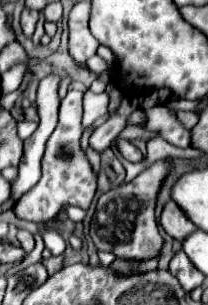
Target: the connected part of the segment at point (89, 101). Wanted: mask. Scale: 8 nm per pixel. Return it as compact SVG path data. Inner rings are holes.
M87 90L84 93L82 124L85 128L91 126L97 118L105 116L107 112L109 112L109 96L107 96L107 92L93 94L91 90Z

